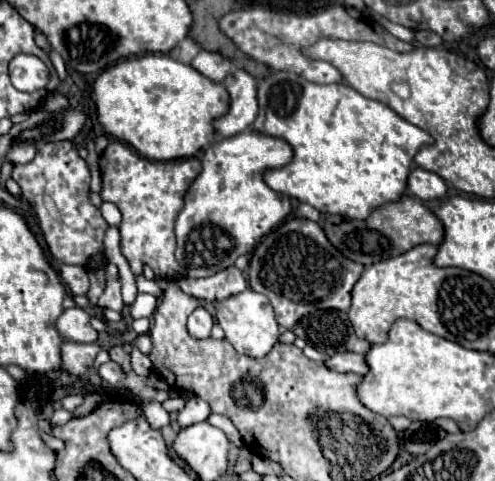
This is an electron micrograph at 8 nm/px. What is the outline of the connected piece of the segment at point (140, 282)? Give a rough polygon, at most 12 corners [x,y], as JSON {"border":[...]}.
{"border":[[145,277],[137,279],[139,293],[151,293],[161,297],[163,291],[155,281],[147,281]]}

